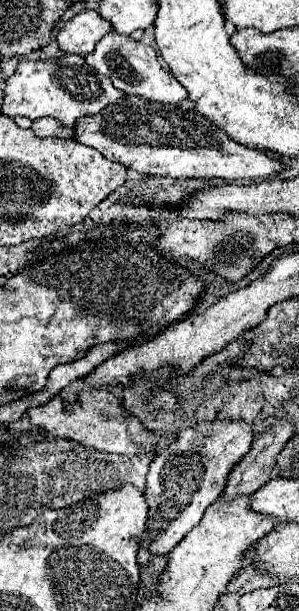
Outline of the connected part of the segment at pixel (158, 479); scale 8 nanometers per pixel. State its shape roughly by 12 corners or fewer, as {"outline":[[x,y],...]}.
{"outline":[[243,421],[185,429],[147,473],[141,549],[201,523],[251,449]]}

